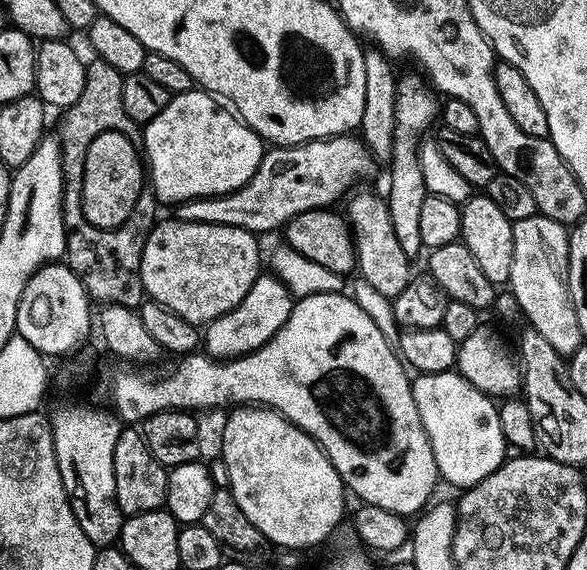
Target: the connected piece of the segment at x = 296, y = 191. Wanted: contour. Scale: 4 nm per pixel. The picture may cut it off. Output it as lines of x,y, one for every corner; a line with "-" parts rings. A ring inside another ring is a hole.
350,132
337,134
335,138
318,138
301,146
274,146
263,153
260,168
239,190
177,203
176,218
179,222
244,228
255,236
263,236
269,230
281,231
292,216
334,204
342,193
345,195
351,189
353,182
369,176
370,164
370,150
361,137

